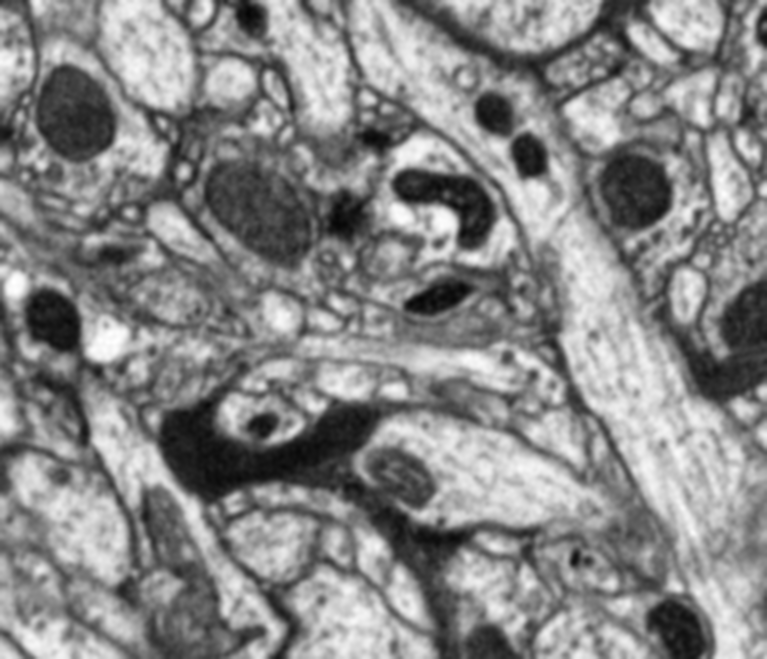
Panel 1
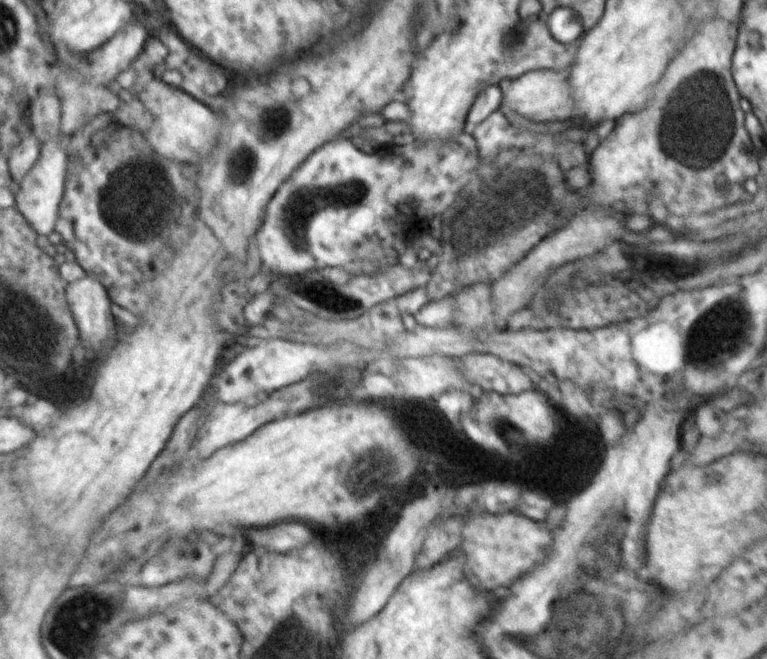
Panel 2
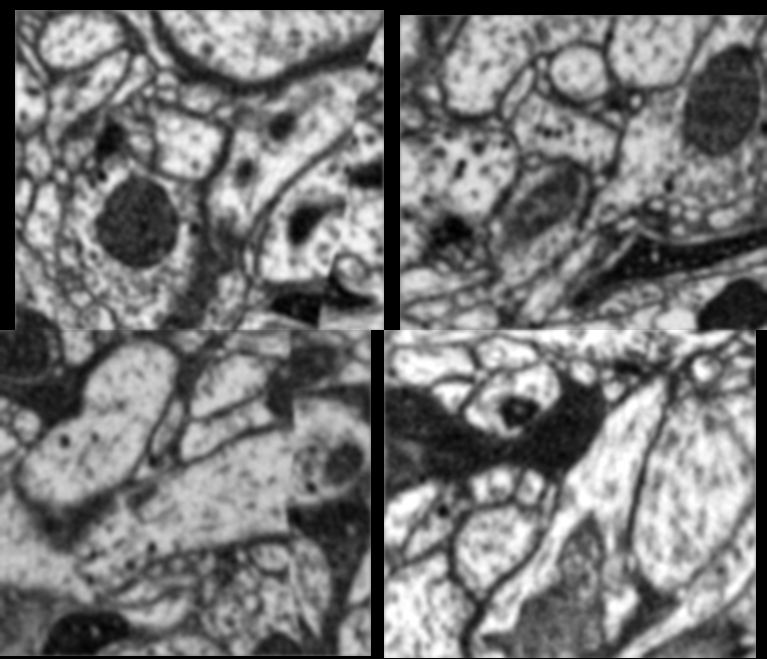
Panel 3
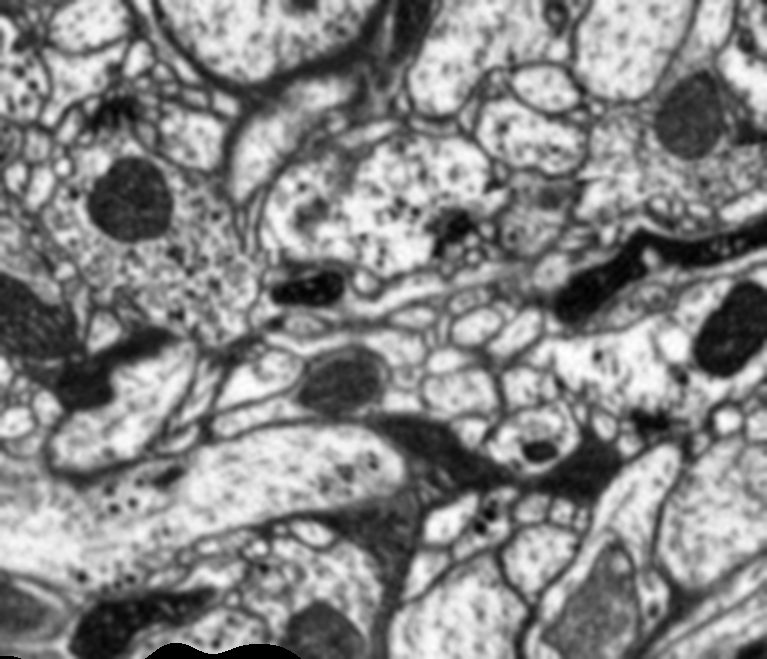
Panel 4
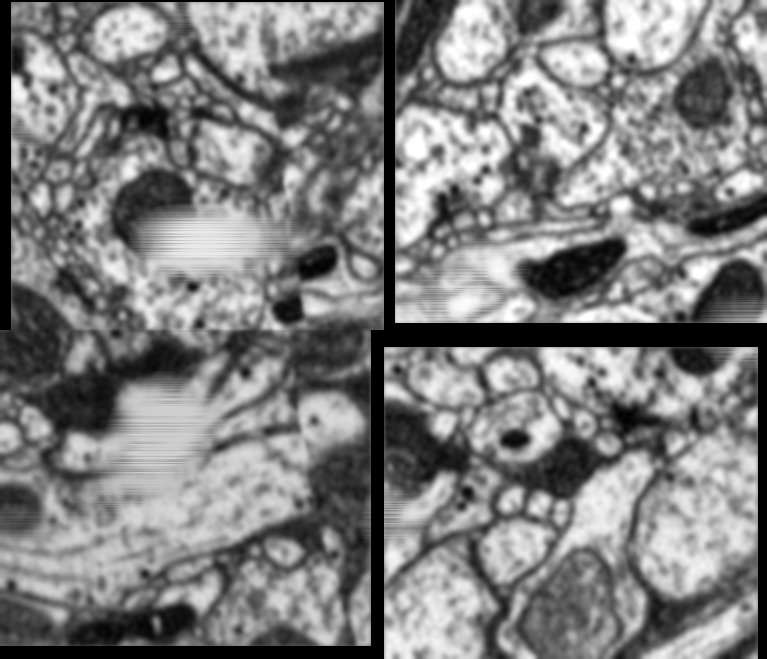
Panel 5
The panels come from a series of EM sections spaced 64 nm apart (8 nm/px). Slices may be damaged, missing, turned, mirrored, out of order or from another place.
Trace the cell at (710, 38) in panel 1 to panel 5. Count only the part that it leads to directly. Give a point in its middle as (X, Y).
(130, 31)

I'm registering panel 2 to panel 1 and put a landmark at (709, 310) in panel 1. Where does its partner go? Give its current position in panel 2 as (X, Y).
(66, 319)

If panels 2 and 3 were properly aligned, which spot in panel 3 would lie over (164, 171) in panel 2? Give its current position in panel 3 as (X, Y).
(161, 192)

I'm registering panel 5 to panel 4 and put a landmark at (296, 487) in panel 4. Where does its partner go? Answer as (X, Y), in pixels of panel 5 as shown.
(272, 501)

